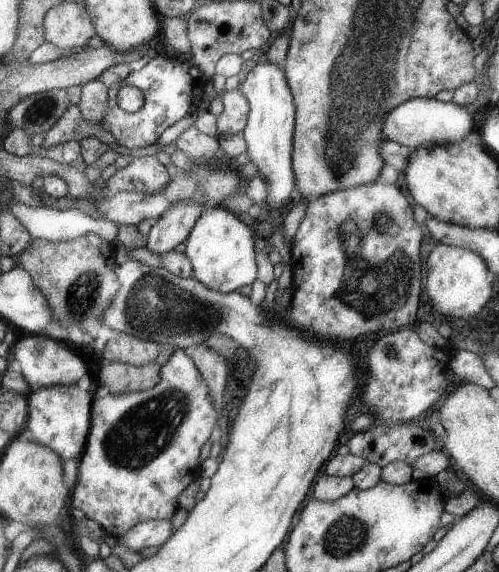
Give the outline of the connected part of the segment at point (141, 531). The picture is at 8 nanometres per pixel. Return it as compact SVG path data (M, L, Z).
M148 520L135 525L119 538L119 543L125 545L130 551L148 549L148 547L160 547L173 535L171 521Z

